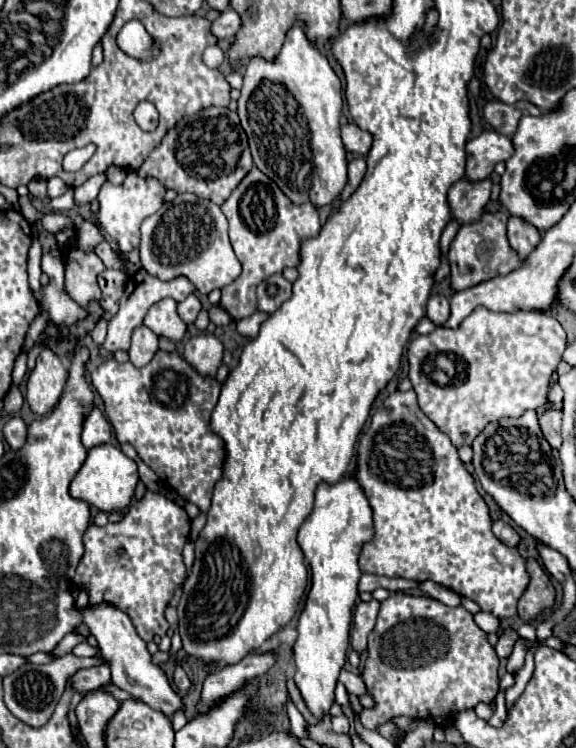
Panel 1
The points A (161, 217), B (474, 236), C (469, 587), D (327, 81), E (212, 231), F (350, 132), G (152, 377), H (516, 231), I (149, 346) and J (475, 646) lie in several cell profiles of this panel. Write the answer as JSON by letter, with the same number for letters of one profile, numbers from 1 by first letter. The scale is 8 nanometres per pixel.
{"A":1,"B":2,"C":3,"D":4,"E":1,"F":5,"G":6,"H":7,"I":8,"J":9}

